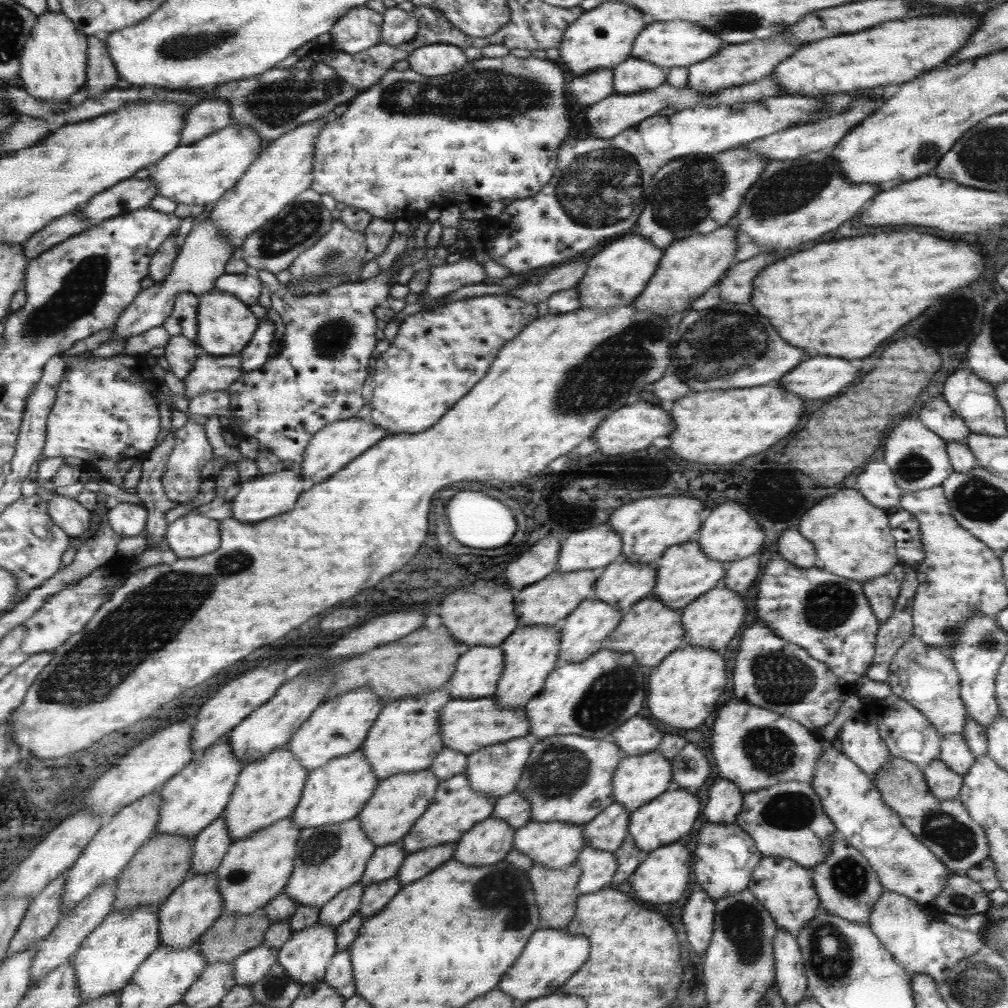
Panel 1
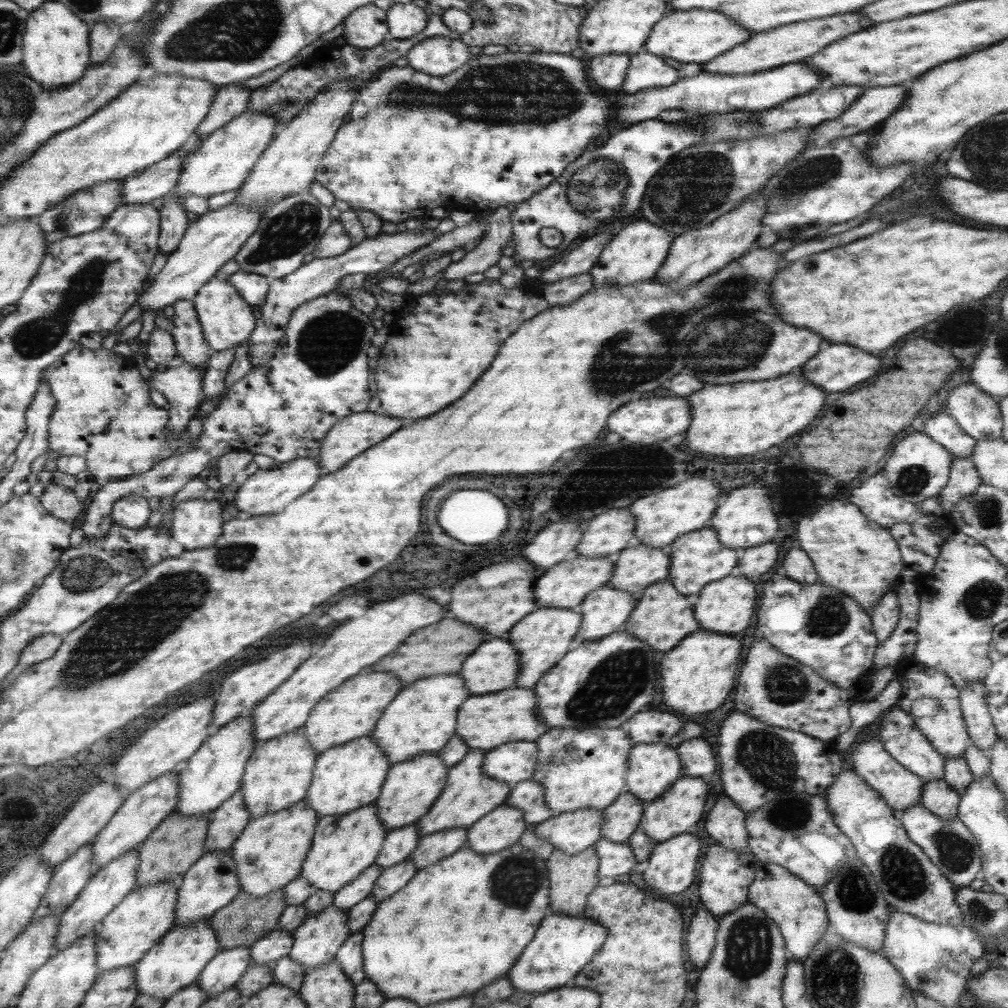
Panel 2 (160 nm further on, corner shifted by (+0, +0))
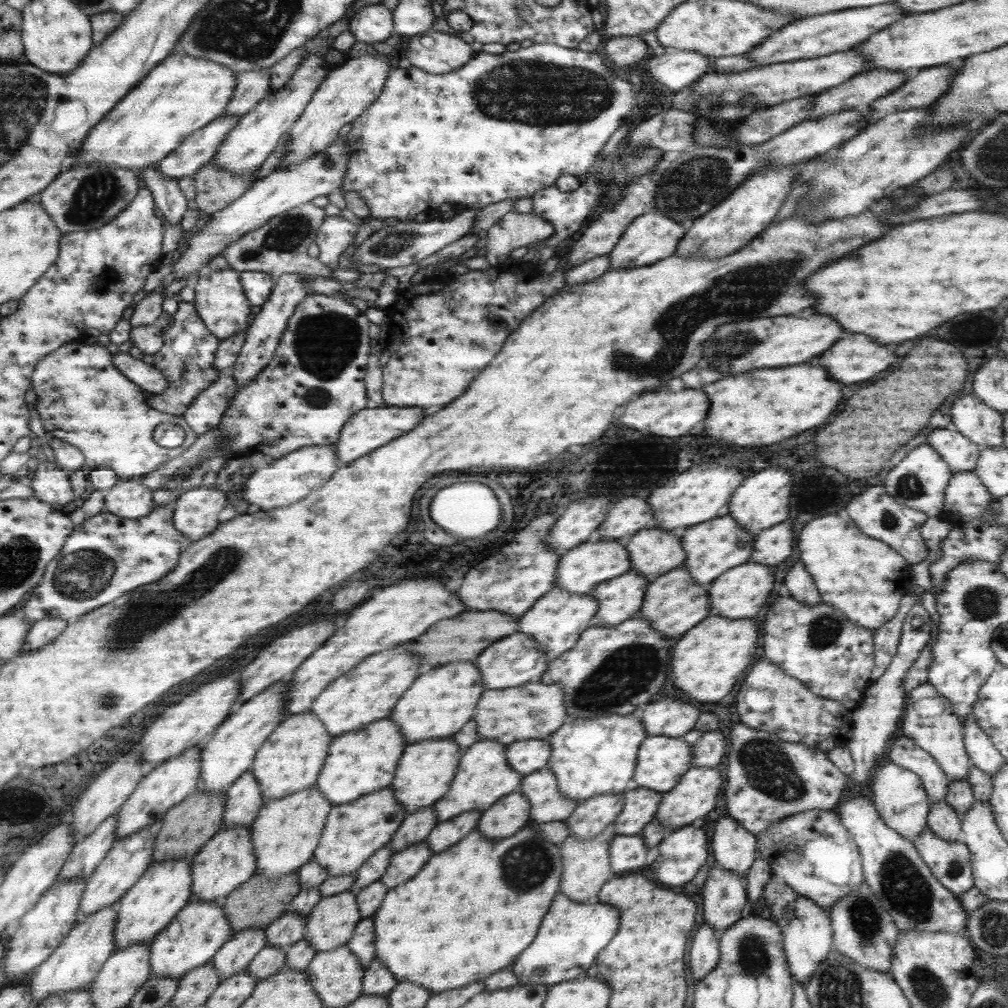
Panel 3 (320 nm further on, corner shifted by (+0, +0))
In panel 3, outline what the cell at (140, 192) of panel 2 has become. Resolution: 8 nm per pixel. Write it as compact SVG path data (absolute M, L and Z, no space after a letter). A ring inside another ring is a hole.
M219 115L216 119L187 135L175 150L157 162L159 174L179 180L195 175L207 161L212 160L221 141L237 124L238 117Z

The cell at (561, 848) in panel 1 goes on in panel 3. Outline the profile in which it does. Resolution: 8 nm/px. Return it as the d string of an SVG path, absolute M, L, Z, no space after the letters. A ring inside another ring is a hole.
M622 793L600 794L583 799L565 819L569 835L584 841L613 823L622 809Z

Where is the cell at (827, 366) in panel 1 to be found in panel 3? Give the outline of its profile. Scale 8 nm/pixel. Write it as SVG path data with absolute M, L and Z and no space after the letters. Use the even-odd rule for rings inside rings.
M849 334L847 338L841 338L841 342L837 340L829 350L821 354L819 360L819 364L839 384L869 380L871 376L883 372L893 362L895 362L893 352L861 334Z

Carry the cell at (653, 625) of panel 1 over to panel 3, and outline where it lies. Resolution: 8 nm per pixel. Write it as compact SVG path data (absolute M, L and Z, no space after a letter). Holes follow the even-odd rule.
M685 564L657 576L646 586L640 609L633 617L646 620L665 640L675 640L711 614L708 592L694 583Z

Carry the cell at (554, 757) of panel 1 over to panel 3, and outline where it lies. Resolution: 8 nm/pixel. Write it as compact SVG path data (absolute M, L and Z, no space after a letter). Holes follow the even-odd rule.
M631 713L590 719L568 718L546 739L550 755L545 768L553 773L558 791L566 799L582 801L593 795L621 793L635 784L632 778L637 749L645 737L641 721Z

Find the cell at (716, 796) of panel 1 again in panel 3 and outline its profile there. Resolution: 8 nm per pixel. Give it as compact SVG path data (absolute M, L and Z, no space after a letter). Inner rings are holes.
M727 814L715 822L711 839L714 864L733 875L746 876L756 859L756 836Z

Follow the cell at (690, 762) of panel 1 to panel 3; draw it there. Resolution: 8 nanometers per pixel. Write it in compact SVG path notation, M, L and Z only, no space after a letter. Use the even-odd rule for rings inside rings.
M691 729L681 736L690 748L691 767L714 768L725 758L727 742L723 740L721 731L702 731Z

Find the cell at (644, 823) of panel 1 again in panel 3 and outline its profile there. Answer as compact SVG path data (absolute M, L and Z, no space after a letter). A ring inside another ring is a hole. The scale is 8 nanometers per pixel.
M690 766L671 790L662 793L653 819L664 826L666 833L685 825L695 824L697 818L705 816L713 808L719 786L721 778L716 768Z

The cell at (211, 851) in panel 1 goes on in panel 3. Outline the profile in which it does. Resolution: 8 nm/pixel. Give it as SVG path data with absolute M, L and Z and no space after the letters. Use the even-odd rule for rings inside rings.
M243 771L228 786L224 794L225 804L222 819L226 828L233 825L249 828L261 808L263 799L253 773Z

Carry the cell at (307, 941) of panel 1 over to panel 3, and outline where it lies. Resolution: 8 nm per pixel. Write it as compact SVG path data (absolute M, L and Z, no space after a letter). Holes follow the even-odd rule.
M345 891L335 894L335 896L329 896L329 898L320 898L305 917L303 939L312 946L315 954L345 945L349 937L353 935L355 926L360 920L360 912L354 894Z

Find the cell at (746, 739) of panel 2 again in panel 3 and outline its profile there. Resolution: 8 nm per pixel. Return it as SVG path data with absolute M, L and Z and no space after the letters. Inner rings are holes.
M733 723L728 736L729 740L724 758L727 760L725 808L727 808L727 815L747 832L753 835L759 834L770 824L783 820L783 816L790 814L797 814L806 810L835 810L847 778L833 766L825 752L807 748L804 744L783 742L774 734L745 727L741 723Z

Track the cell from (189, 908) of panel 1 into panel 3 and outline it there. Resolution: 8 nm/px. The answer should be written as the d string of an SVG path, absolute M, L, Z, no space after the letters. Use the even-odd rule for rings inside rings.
M233 825L215 832L189 861L191 876L189 901L220 902L229 892L244 884L255 872L255 858L251 850L249 828Z

